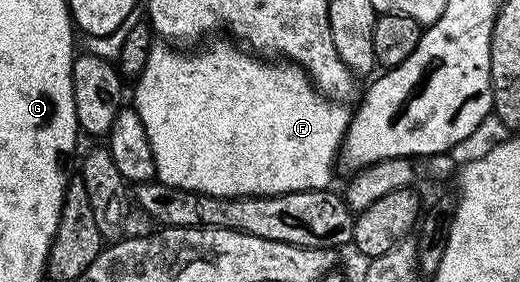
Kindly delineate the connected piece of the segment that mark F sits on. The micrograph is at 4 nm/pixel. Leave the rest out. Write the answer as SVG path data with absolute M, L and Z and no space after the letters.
M220 40L217 44L202 49L201 52L192 52L196 50L181 50L167 42L153 43L150 58L146 58L146 66L135 81L134 107L138 118L142 118L142 126L146 126L146 138L150 138L150 150L154 150L155 179L166 186L181 188L182 191L221 197L276 196L294 191L327 189L332 184L330 183L332 167L338 164L338 153L344 143L344 136L348 133L349 109L344 109L347 107L343 103L320 95L303 68L298 68L291 62L273 62L256 54L249 54L243 47L232 44Z

